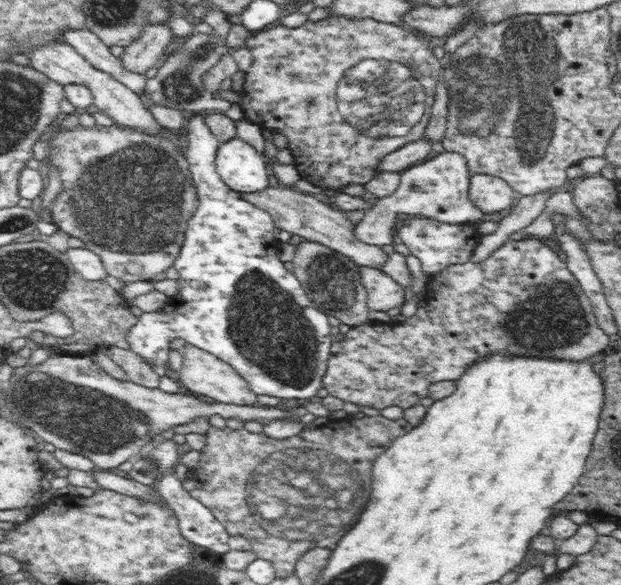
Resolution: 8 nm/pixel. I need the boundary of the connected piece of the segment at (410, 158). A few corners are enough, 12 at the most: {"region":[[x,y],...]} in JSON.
{"region":[[425,136],[390,152],[378,171],[404,171],[424,162],[434,141]]}

